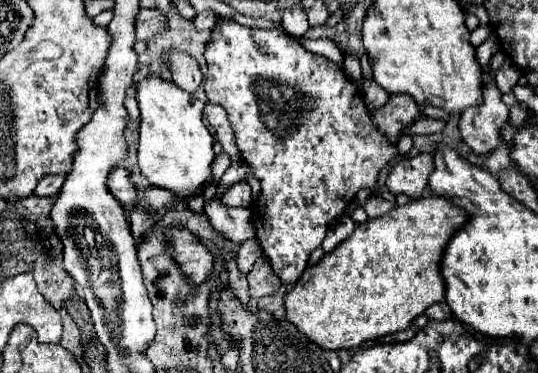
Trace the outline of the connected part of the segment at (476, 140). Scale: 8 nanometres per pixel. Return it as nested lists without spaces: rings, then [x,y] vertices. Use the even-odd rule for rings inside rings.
[[[486,40],[484,44],[480,44],[476,48],[476,60],[480,62],[480,68],[482,68],[482,90],[484,90],[484,98],[482,98],[482,104],[476,109],[467,109],[464,114],[460,114],[458,128],[460,134],[462,134],[462,140],[478,154],[488,154],[492,152],[500,142],[500,128],[502,124],[508,120],[508,106],[504,106],[502,102],[502,92],[498,90],[496,86],[496,80],[490,76],[490,60],[492,56],[496,54],[496,44],[494,40]],[[468,114],[468,115],[466,115]],[[476,114],[476,115],[475,115]]]

